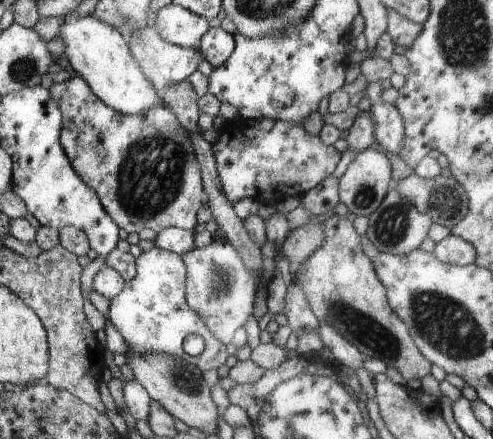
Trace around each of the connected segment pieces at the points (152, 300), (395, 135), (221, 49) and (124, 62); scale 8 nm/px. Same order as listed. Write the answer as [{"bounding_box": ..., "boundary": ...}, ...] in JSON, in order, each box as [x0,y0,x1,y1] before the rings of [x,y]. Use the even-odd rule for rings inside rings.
[{"bounding_box":[105,247,229,372],"boundary":[[[154,247],[150,251],[141,252],[138,258],[135,258],[135,265],[136,276],[131,281],[125,281],[124,290],[110,301],[105,317],[124,338],[128,352],[135,355],[164,353],[181,358],[202,372],[218,370],[225,365],[229,356],[226,345],[208,330],[185,299],[187,268],[183,258],[178,253]],[[188,334],[196,334],[204,340],[201,354],[191,356],[182,349],[182,342]]]},{"bounding_box":[367,80,405,157],"boundary":[[[381,80],[371,82],[367,86],[367,97],[371,102],[369,115],[374,123],[375,142],[382,151],[398,157],[404,146],[405,124],[400,111],[381,98],[384,90],[381,82]]]},{"bounding_box":[199,27,235,68],"boundary":[[[209,27],[202,35],[199,42],[205,59],[212,68],[218,68],[225,64],[235,49],[235,38],[229,32],[220,27]]]},{"bounding_box":[58,12,163,115],"boundary":[[[72,12],[65,17],[67,19],[58,37],[64,40],[66,58],[77,76],[89,83],[89,87],[105,105],[125,115],[140,115],[163,103],[163,96],[158,96],[154,85],[142,72],[125,33],[93,15],[83,17]]]}]

